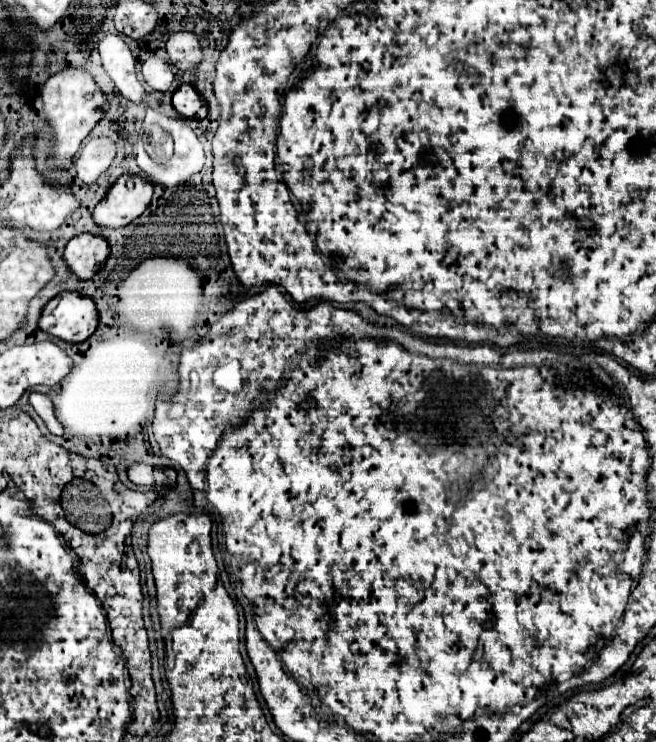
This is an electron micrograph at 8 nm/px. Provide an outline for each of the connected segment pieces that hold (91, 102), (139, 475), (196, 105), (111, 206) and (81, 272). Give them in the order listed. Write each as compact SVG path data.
M66 67L54 73L42 87L42 99L44 113L54 131L54 155L48 161L50 165L68 165L74 153L78 151L82 139L96 127L100 119L104 119L106 111L110 109L110 101L106 99L106 93L96 85L94 77L88 71L74 67Z
M132 463L128 467L128 479L136 485L148 485L152 487L154 485L154 475L152 475L154 467L148 465L148 463Z
M188 83L180 85L174 91L172 103L174 103L174 109L180 115L184 115L186 119L204 119L208 115L208 107L206 107L204 99L200 99L200 93Z
M122 175L108 189L106 197L94 209L94 221L100 227L118 229L132 223L150 205L154 185L138 175Z
M80 233L70 239L64 251L64 263L80 279L90 279L96 275L110 257L110 245L102 235Z

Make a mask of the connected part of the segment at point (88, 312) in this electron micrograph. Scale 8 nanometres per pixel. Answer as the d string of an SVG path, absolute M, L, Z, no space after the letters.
M64 291L54 297L40 317L40 329L68 343L86 341L98 327L98 309L90 297Z

